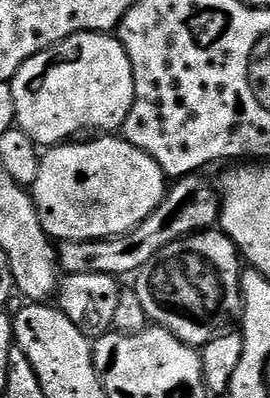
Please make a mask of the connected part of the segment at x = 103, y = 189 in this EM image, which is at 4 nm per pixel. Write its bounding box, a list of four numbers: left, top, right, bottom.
[33,137,169,243]

